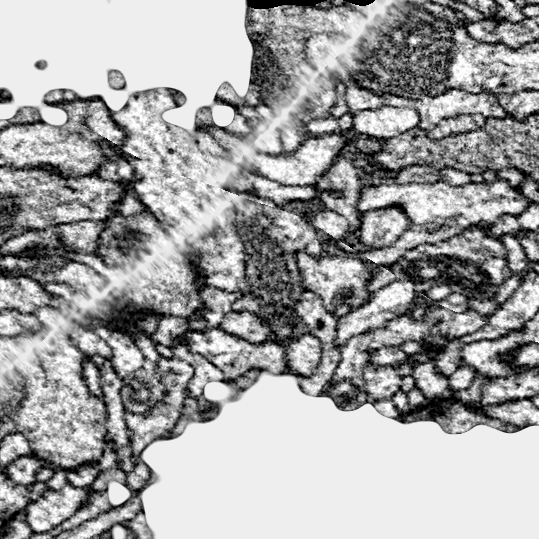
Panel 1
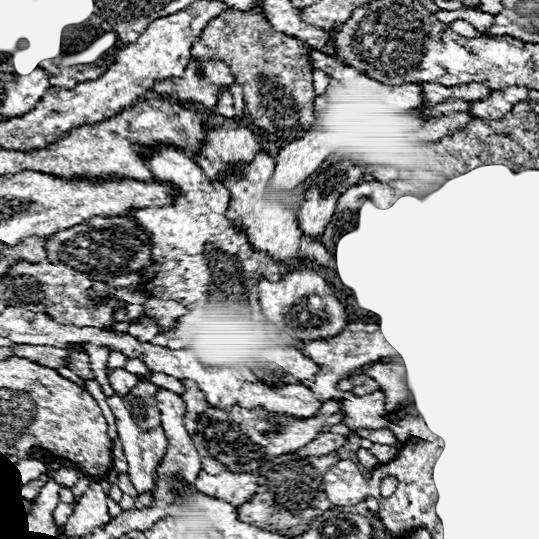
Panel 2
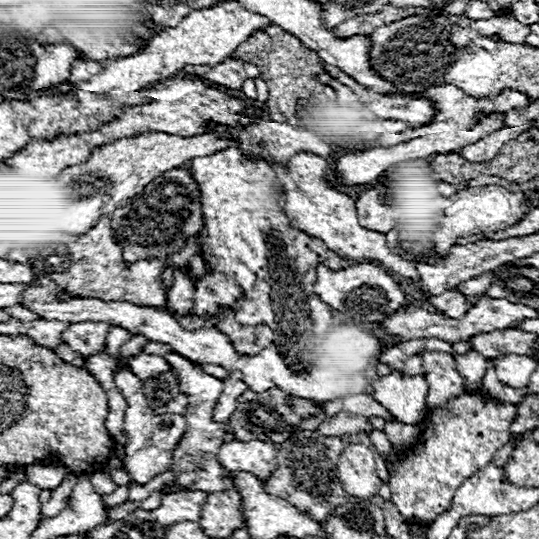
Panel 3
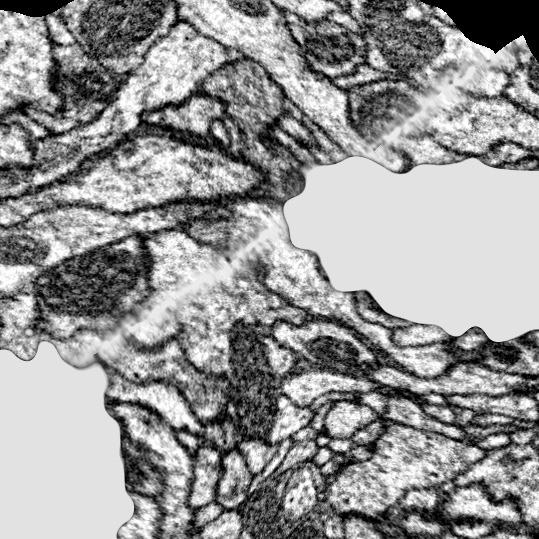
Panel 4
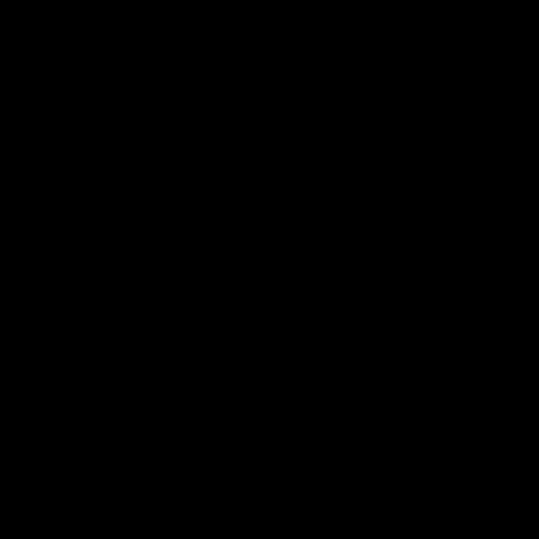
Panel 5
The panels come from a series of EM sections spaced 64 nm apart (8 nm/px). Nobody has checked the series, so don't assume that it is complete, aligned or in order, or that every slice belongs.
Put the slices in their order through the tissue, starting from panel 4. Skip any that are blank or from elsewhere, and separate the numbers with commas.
4, 3, 2, 1

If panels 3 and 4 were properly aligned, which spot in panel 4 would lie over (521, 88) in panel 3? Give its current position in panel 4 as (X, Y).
(506, 140)

